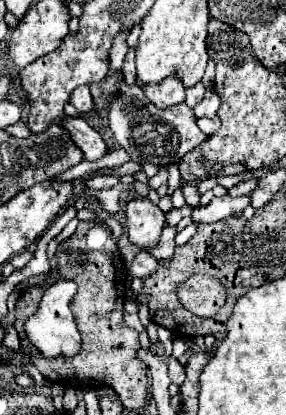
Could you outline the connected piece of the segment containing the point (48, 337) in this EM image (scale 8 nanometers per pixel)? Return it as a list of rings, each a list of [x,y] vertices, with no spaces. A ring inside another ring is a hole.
[[[57,269],[51,270],[46,275],[35,275],[27,278],[24,281],[24,287],[30,287],[30,285],[44,285],[46,281],[52,281],[56,285],[52,285],[50,289],[44,291],[44,295],[40,299],[40,305],[38,305],[38,311],[26,319],[24,323],[24,333],[26,333],[26,339],[30,341],[32,347],[38,349],[38,353],[44,357],[44,359],[58,359],[58,357],[74,357],[78,351],[80,351],[80,345],[82,345],[82,335],[76,327],[76,321],[74,321],[74,315],[70,311],[70,302],[77,292],[77,285],[69,279],[64,277],[58,277]]]

